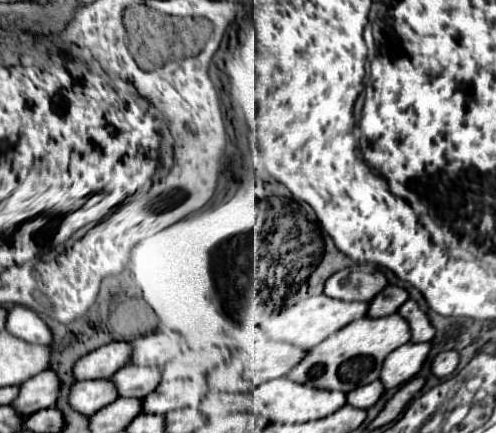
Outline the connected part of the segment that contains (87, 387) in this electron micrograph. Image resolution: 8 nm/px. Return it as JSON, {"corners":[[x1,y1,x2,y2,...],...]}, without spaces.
{"corners":[[82,380,72,386,70,404,86,416,102,410,118,398,116,384,112,380]]}

